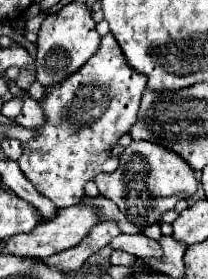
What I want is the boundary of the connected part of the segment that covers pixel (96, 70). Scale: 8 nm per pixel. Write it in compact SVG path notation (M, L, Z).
M111 34L103 36L99 50L89 58L89 62L85 62L81 70L77 70L77 74L73 74L73 78L65 78L65 82L45 88L45 96L39 100L39 106L45 112L45 122L35 128L35 136L25 144L25 152L19 158L19 166L27 180L59 208L79 204L85 182L93 180L101 172L113 174L117 170L119 158L109 148L117 146L119 138L135 124L145 88L145 74L137 74L137 70L129 68L121 48L117 46L117 40Z

